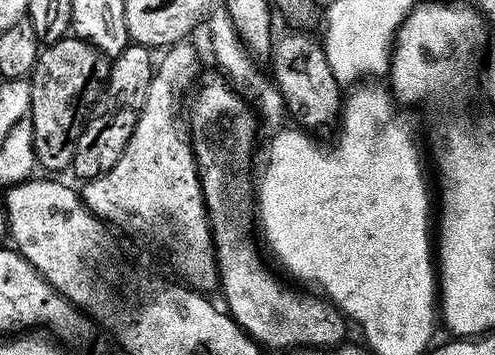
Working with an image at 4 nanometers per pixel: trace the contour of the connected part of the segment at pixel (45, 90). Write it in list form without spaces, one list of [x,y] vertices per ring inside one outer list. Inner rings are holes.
[[[77,38],[58,40],[39,51],[38,61],[28,79],[31,84],[31,126],[34,139],[34,159],[50,174],[60,174],[71,167],[82,129],[102,95],[106,76],[110,72],[107,57],[93,46]]]

